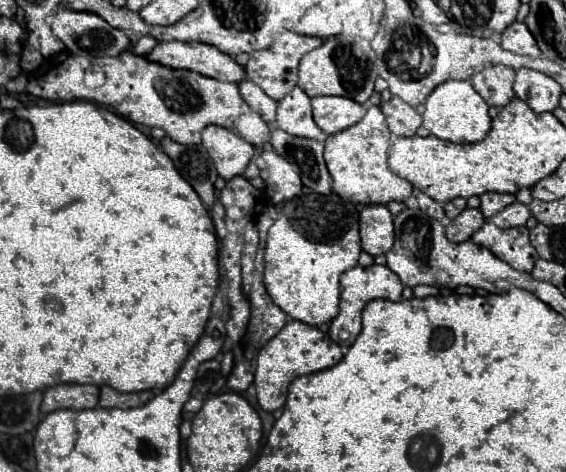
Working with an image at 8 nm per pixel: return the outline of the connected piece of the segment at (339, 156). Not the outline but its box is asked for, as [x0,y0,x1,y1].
[325,105,415,203]

